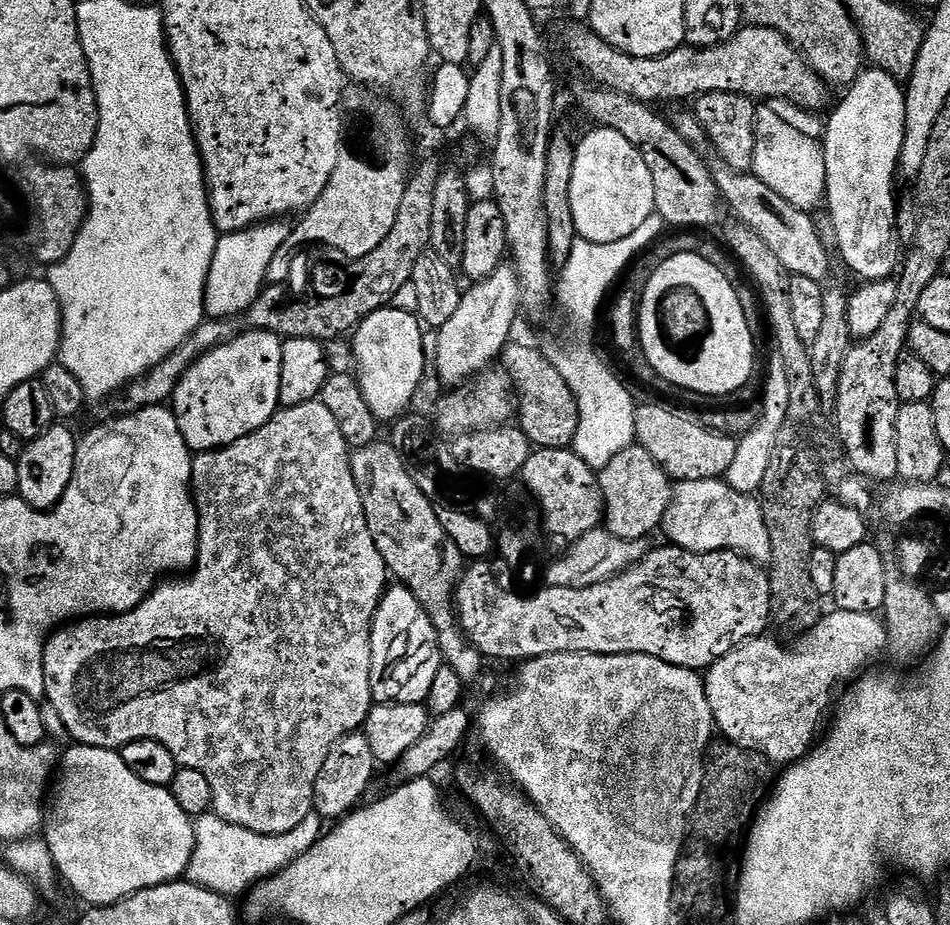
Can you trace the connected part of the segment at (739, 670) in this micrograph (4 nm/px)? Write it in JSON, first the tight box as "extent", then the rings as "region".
{"extent":[703,610,888,766],"region":[[[832,610],[821,616],[809,632],[795,641],[796,648],[783,648],[768,639],[749,640],[714,662],[703,677],[704,689],[715,727],[723,739],[762,754],[773,765],[787,766],[801,760],[817,743],[821,731],[820,719],[827,714],[828,707],[829,712],[833,707],[832,691],[836,684],[842,683],[855,668],[870,663],[879,652],[883,653],[888,646],[888,632],[879,615]]]}

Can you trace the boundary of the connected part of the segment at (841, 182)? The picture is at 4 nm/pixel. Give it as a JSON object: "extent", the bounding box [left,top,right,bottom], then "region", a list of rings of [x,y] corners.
{"extent":[822,67,906,282],"region":[[[869,67],[861,71],[856,81],[847,85],[844,101],[832,112],[828,129],[822,135],[826,158],[826,209],[832,215],[836,244],[844,264],[864,282],[887,280],[897,271],[902,252],[896,249],[898,241],[898,207],[892,193],[892,183],[898,179],[898,165],[902,154],[903,134],[906,133],[906,98],[901,81],[881,68]]]}

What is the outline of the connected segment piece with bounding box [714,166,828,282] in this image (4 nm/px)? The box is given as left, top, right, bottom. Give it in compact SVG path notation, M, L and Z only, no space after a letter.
M720 166L715 169L716 188L720 192L720 199L733 212L735 219L744 224L778 257L778 262L786 266L792 276L801 276L821 282L827 281L828 250L812 222L809 213L798 210L786 202L786 198L774 194L770 186L766 186L755 174L731 172L730 169Z

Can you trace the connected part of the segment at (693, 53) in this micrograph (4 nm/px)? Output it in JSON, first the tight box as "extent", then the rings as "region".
{"extent":[568,26,830,108],"region":[[[576,26],[568,40],[568,52],[572,55],[573,62],[588,75],[585,77],[590,78],[591,83],[618,94],[632,96],[649,106],[659,105],[659,100],[691,101],[711,92],[737,92],[740,96],[747,96],[757,102],[789,100],[800,108],[820,108],[827,102],[830,92],[829,85],[805,62],[794,45],[785,36],[769,28],[744,26],[726,42],[709,48],[681,46],[667,52],[665,56],[631,56],[610,46],[591,27]]]}

